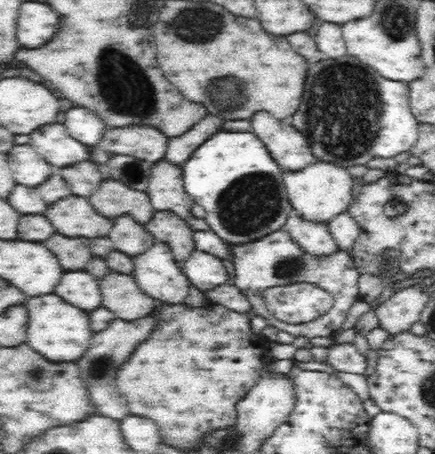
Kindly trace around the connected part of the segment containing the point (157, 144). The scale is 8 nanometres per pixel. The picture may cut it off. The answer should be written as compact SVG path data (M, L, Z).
M126 125L104 133L108 147L94 151L96 161L108 161L108 153L132 155L141 160L160 163L164 159L169 137L156 125Z

